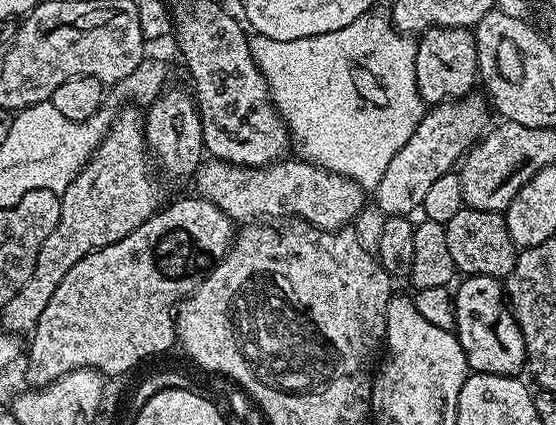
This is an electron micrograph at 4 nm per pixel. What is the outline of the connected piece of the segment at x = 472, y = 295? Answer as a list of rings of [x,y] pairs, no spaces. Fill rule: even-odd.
[[[464,275],[454,289],[455,335],[465,350],[467,366],[471,372],[519,376],[527,362],[525,338],[515,321],[515,313],[507,303],[505,288],[494,276]]]

